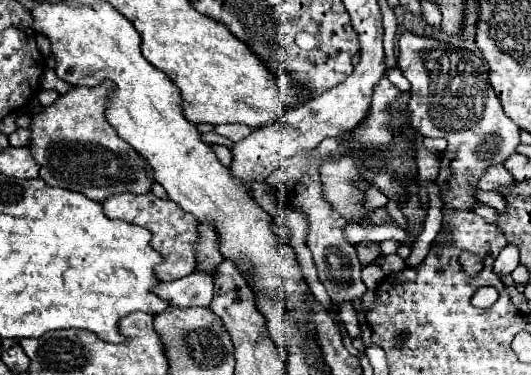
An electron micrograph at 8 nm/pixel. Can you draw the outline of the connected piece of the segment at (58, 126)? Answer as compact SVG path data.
M112 83L96 87L72 87L60 95L52 105L32 113L28 149L40 165L40 177L50 187L62 187L86 195L92 201L102 201L114 193L146 193L150 189L152 169L116 131L108 125L104 115L106 99Z

